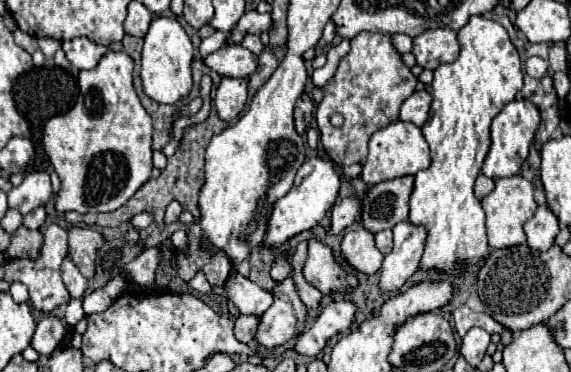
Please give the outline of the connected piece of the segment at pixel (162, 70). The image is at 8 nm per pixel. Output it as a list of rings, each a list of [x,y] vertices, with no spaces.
[[[167,16],[153,18],[149,32],[145,34],[141,54],[141,80],[147,96],[151,96],[161,104],[175,104],[177,100],[187,96],[193,86],[191,60],[193,60],[193,44],[183,26],[177,22],[177,18]]]

